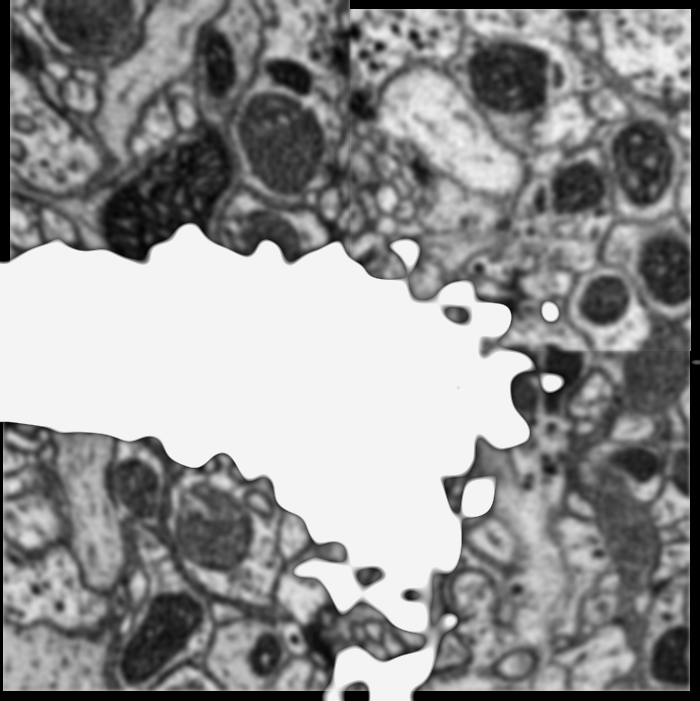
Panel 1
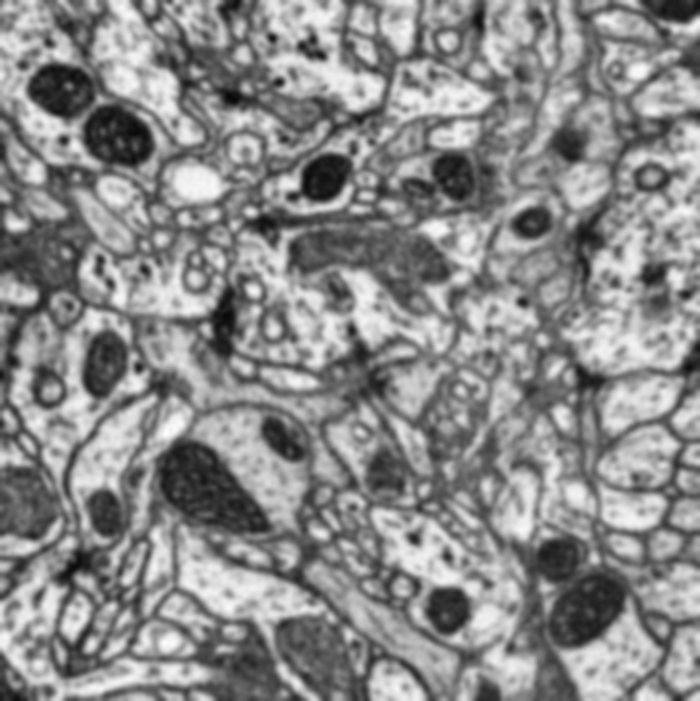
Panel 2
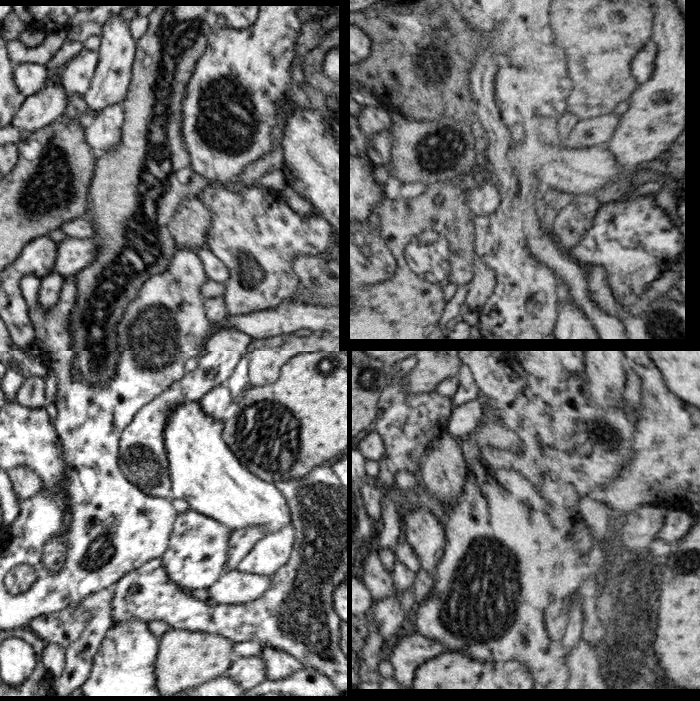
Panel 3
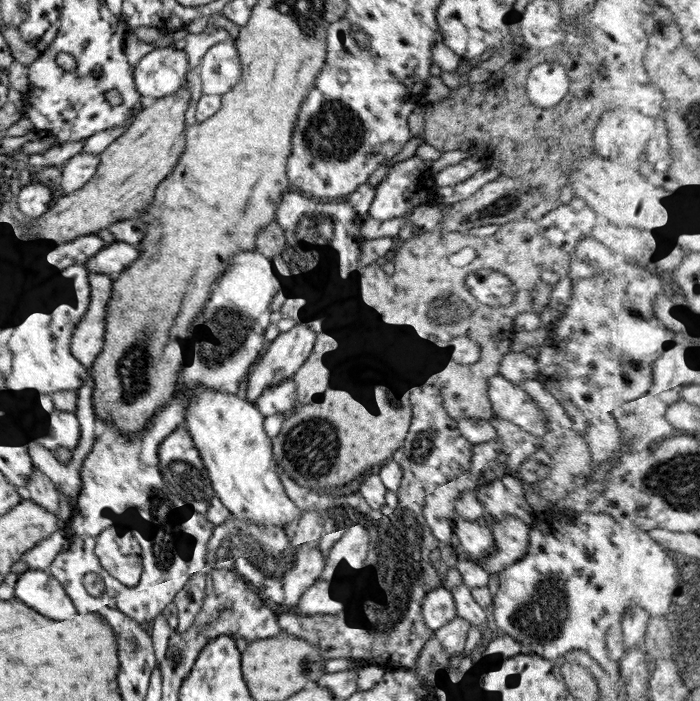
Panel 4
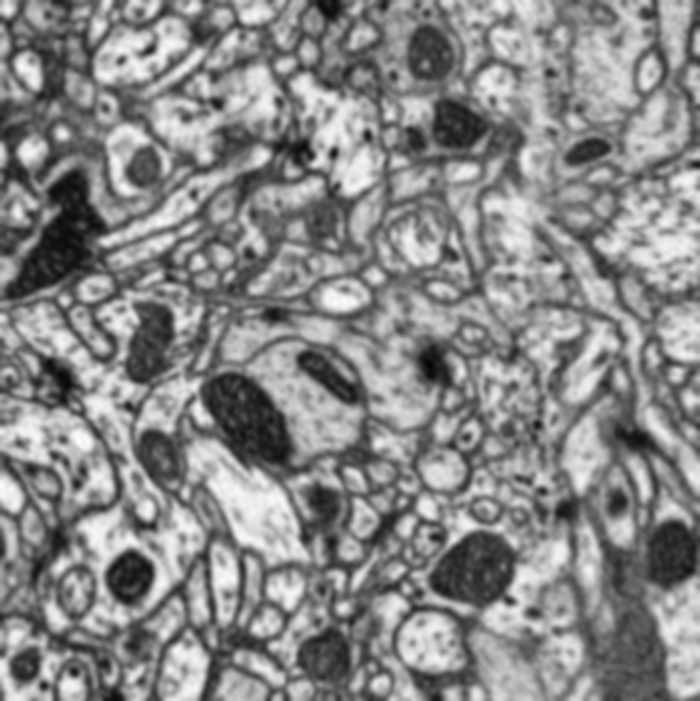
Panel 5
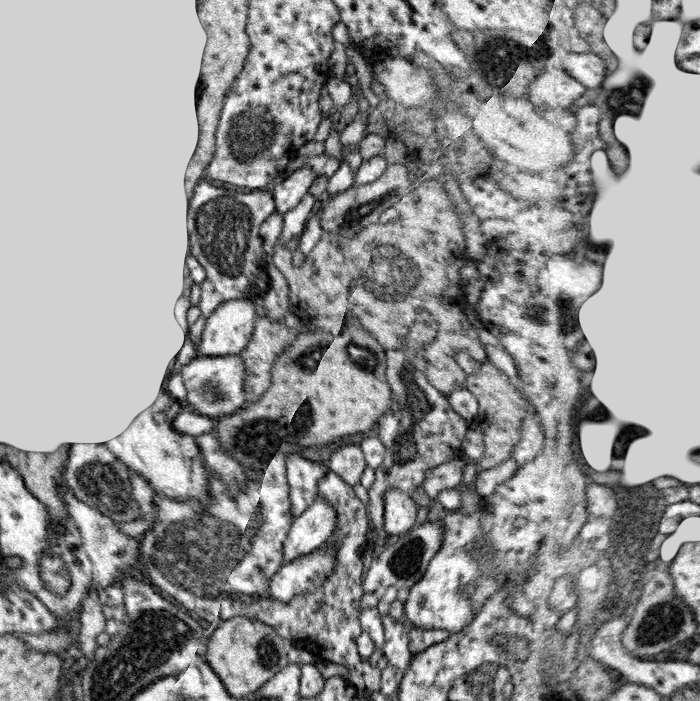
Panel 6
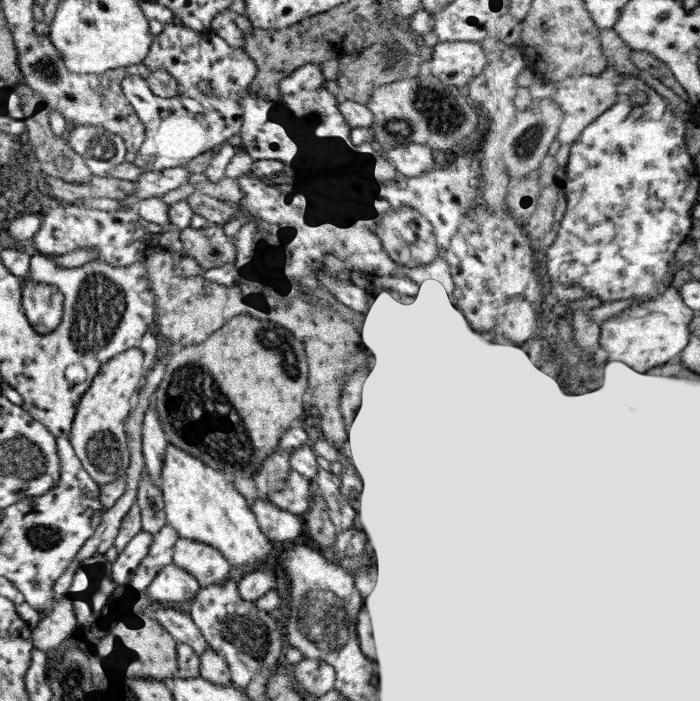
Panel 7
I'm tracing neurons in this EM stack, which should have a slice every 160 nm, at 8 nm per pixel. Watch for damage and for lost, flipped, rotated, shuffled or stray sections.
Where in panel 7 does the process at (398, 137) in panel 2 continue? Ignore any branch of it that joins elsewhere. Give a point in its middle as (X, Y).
(369, 57)

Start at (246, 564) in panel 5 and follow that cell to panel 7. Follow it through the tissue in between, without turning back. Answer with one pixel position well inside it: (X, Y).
(160, 554)

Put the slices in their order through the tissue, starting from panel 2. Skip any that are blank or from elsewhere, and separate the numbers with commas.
2, 7, 5, 3, 4, 6, 1

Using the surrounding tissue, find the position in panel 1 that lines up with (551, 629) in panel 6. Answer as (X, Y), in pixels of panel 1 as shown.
(559, 664)

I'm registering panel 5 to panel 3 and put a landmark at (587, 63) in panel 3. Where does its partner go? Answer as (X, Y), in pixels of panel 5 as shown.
(589, 77)

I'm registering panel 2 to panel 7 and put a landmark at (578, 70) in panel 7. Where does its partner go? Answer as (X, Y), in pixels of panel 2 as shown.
(598, 148)

